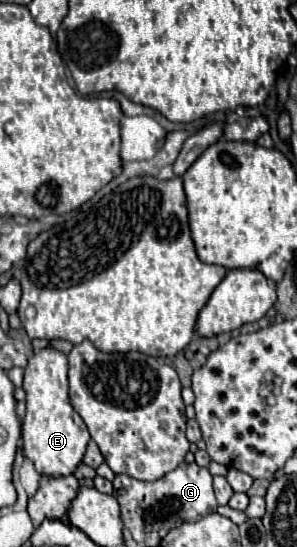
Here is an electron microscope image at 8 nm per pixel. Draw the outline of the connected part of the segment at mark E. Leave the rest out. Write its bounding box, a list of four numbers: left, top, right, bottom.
[21,347,91,475]

